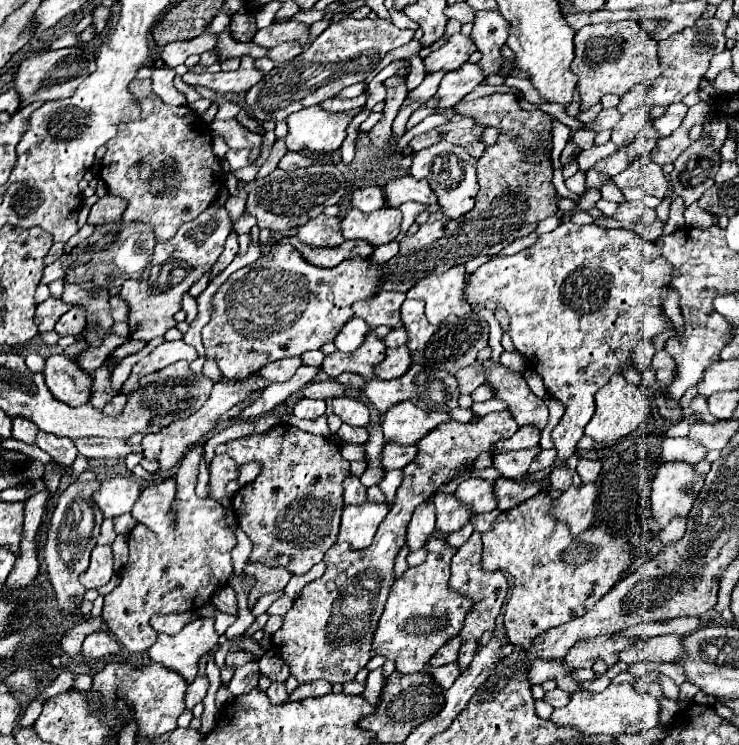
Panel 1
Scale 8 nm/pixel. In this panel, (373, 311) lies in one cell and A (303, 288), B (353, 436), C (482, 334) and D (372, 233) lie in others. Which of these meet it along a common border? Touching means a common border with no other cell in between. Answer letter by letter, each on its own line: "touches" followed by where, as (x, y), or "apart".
A: touches (360, 299)
B: apart
C: touches (400, 313)
D: apart

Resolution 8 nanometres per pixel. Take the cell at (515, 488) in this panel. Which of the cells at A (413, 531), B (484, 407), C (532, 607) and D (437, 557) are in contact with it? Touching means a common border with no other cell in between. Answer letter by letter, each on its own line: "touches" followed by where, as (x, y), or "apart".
A: apart
B: apart
C: touches (522, 500)
D: apart

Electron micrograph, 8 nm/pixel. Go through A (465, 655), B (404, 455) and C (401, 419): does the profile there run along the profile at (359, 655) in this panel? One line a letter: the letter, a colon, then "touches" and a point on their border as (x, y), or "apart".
A: apart
B: touches (413, 457)
C: touches (430, 430)

